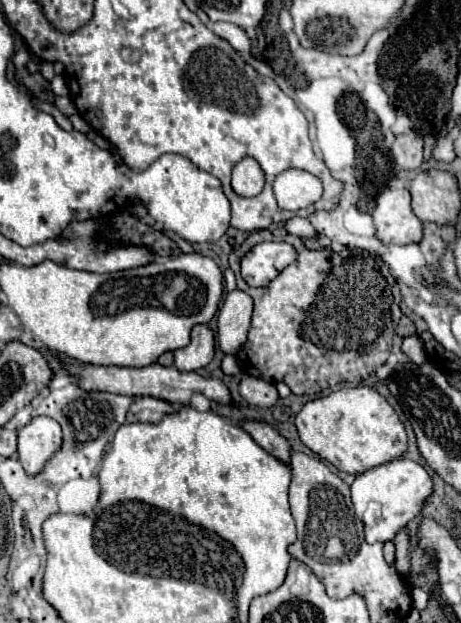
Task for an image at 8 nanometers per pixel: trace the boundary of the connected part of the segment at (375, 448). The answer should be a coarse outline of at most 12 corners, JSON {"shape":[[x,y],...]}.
{"shape":[[369,386],[295,416],[301,442],[361,474],[399,458],[407,432]]}

